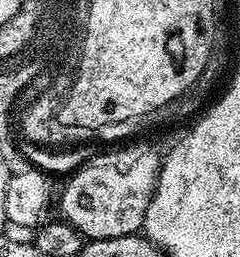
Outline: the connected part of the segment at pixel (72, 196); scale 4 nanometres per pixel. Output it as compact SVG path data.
M127 145L99 156L77 169L64 184L59 210L62 218L86 240L130 237L144 225L148 207L159 186L162 156L147 145Z

